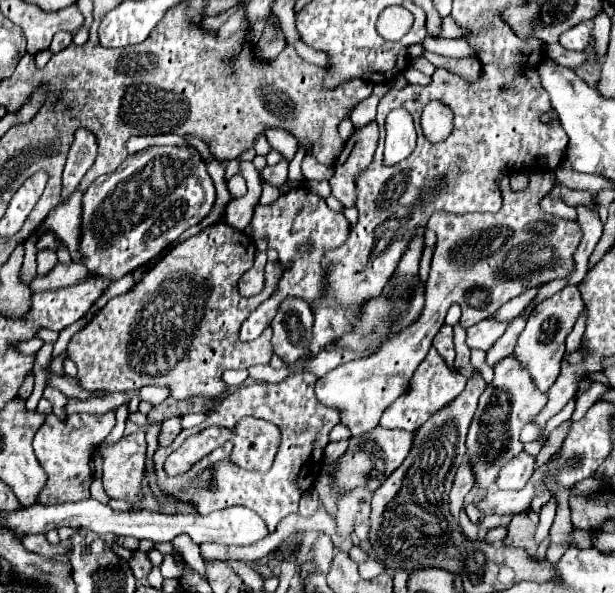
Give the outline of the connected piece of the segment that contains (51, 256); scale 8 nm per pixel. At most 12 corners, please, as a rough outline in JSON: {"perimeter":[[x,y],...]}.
{"perimeter":[[52,250],[38,254],[38,274],[48,274],[58,260]]}

